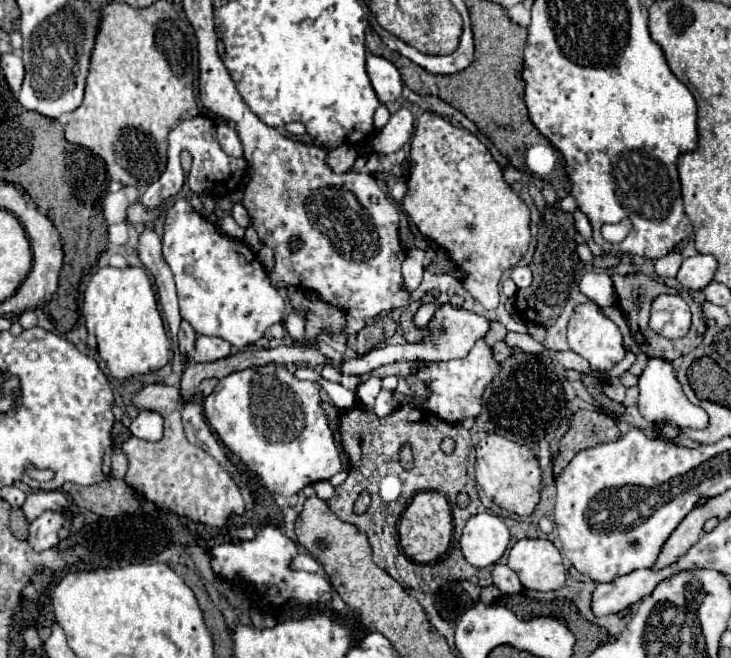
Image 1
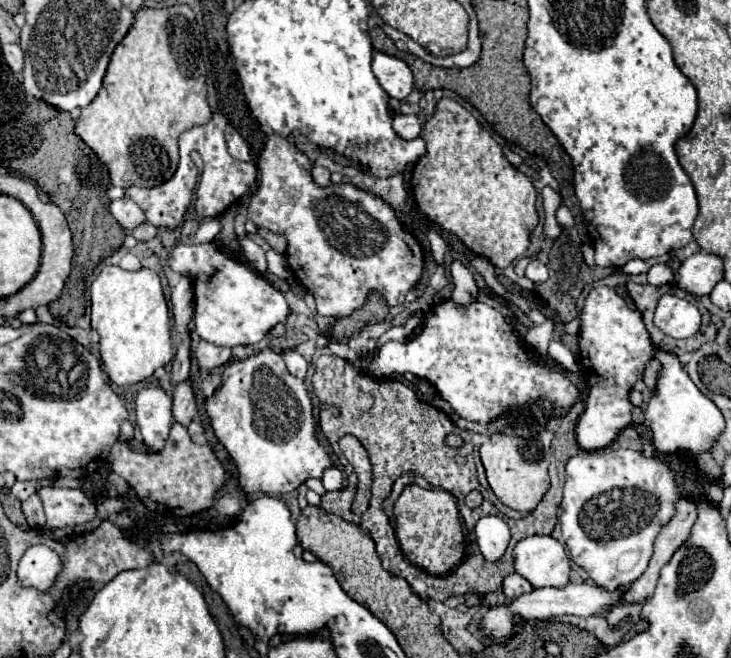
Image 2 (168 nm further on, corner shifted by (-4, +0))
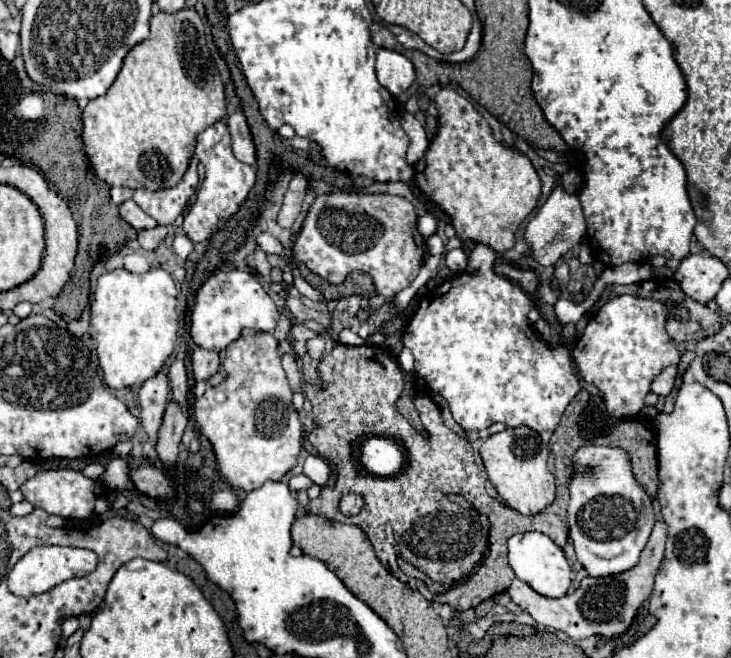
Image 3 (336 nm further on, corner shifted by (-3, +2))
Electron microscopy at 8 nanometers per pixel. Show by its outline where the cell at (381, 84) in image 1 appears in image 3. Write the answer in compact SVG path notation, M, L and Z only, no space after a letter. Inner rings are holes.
M377 50L377 64L375 64L377 80L385 86L393 96L403 94L415 80L413 64L395 50Z

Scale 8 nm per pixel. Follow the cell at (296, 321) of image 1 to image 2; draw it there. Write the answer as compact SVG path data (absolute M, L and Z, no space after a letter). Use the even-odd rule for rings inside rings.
M284 352L282 354L284 362L288 364L288 372L300 380L306 378L306 370L308 370L308 364L306 360L300 356L300 354L294 354L294 352Z

